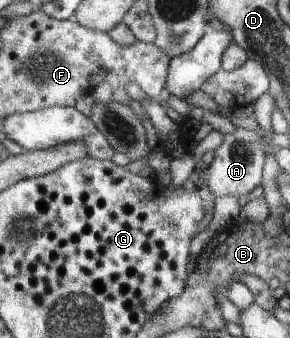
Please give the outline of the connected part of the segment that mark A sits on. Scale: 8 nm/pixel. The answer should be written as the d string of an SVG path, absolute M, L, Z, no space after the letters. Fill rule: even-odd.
M236 127L234 131L224 135L224 141L214 151L214 161L204 174L204 179L208 181L210 194L214 198L224 196L239 198L260 186L267 159L267 154L262 151L262 142L266 143L262 133L241 127Z

